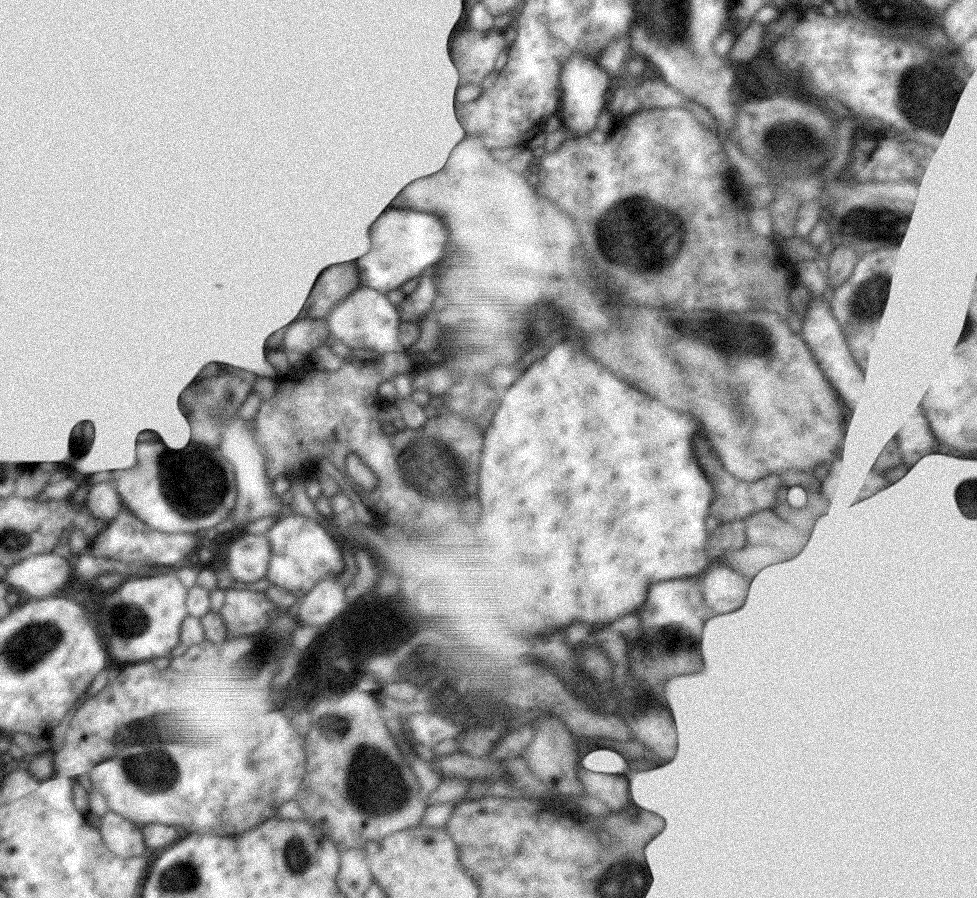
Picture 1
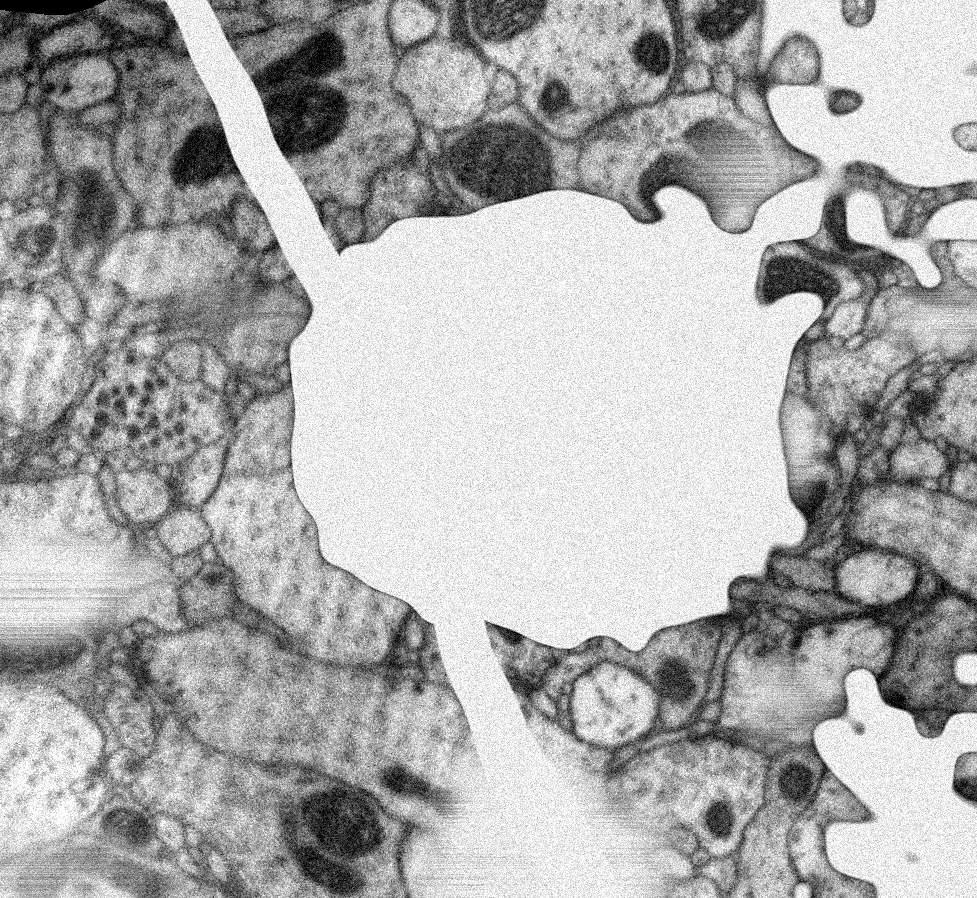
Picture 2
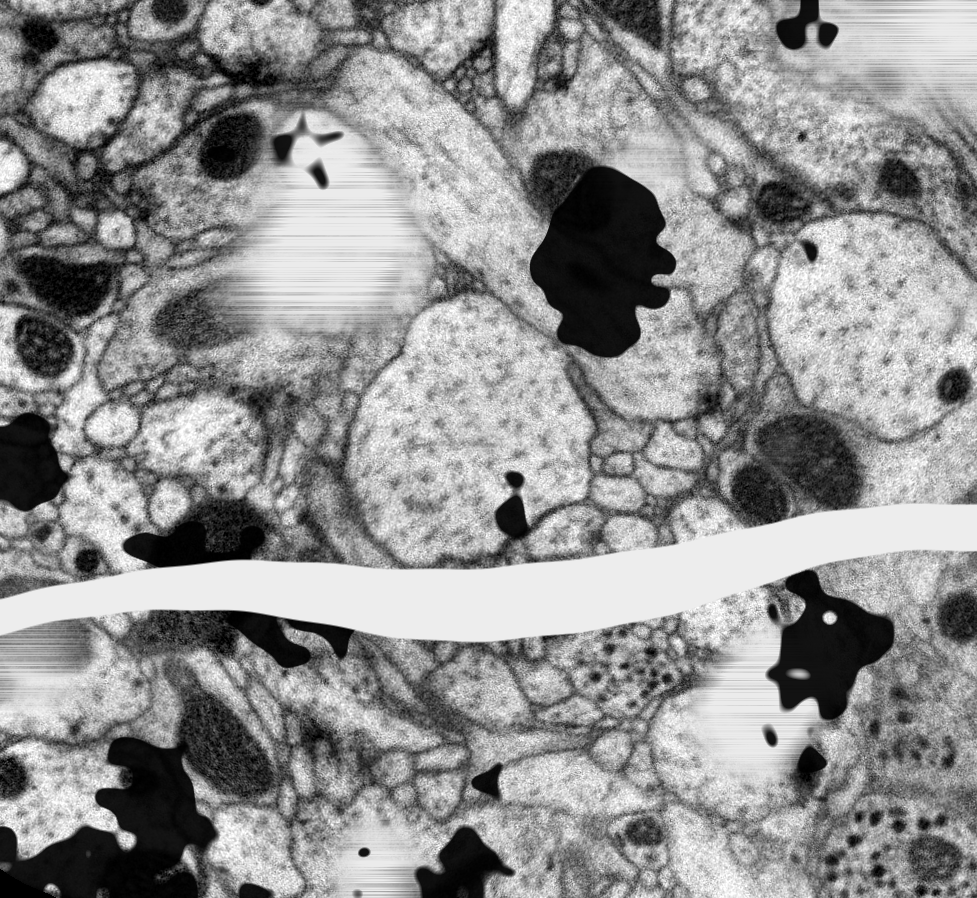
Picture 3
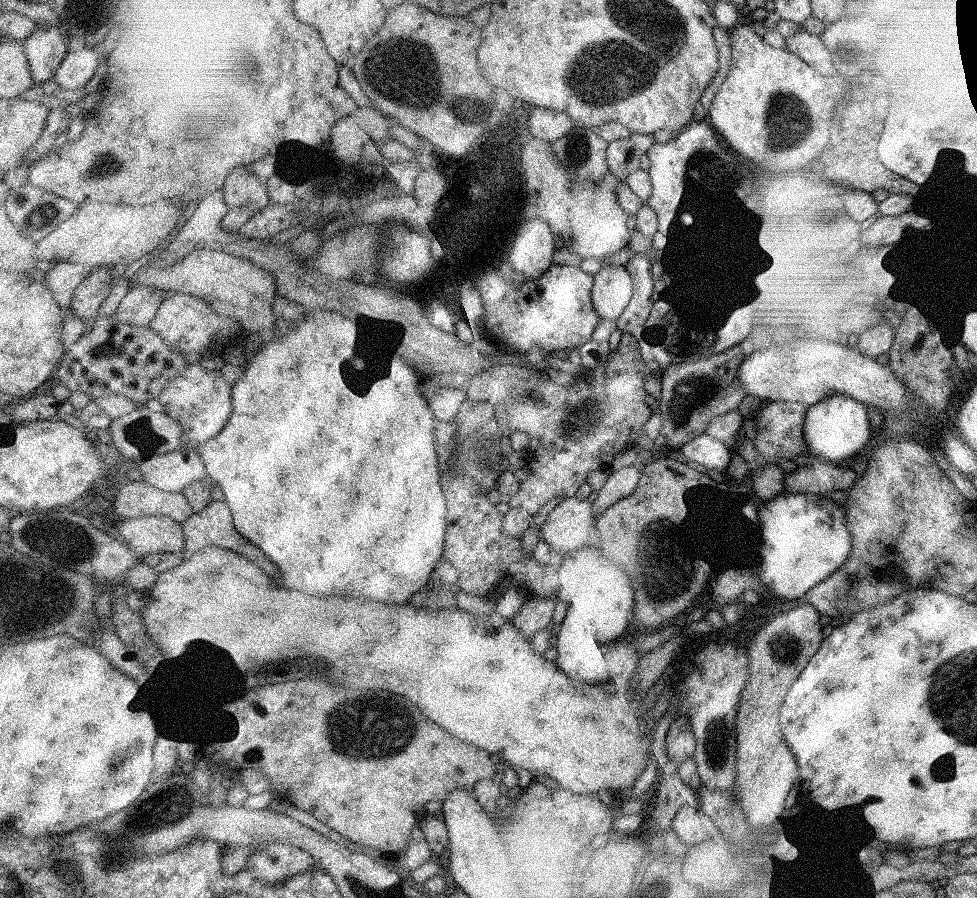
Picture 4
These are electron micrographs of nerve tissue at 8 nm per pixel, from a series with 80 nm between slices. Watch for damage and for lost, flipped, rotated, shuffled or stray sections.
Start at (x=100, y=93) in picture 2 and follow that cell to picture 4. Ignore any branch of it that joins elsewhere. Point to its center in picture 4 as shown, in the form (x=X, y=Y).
(x=78, y=69)

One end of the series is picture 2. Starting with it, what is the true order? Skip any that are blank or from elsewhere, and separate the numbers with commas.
2, 3, 4, 1

